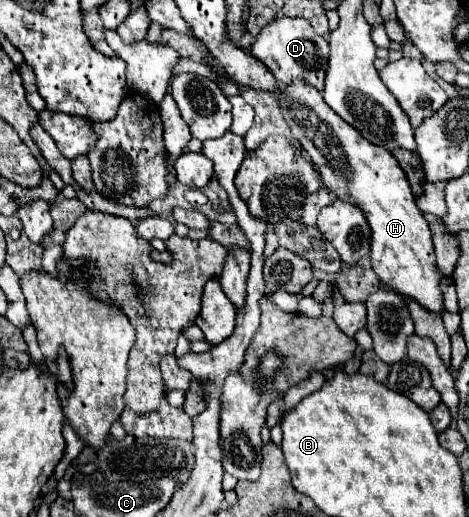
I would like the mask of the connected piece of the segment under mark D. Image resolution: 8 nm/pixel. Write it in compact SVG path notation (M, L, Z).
M300 17L274 19L266 29L262 29L250 53L254 53L254 57L258 57L280 83L292 85L294 81L300 79L300 81L306 81L306 85L322 91L326 61L328 61L328 45L326 45L326 39L314 33L312 25L306 19L300 19Z

